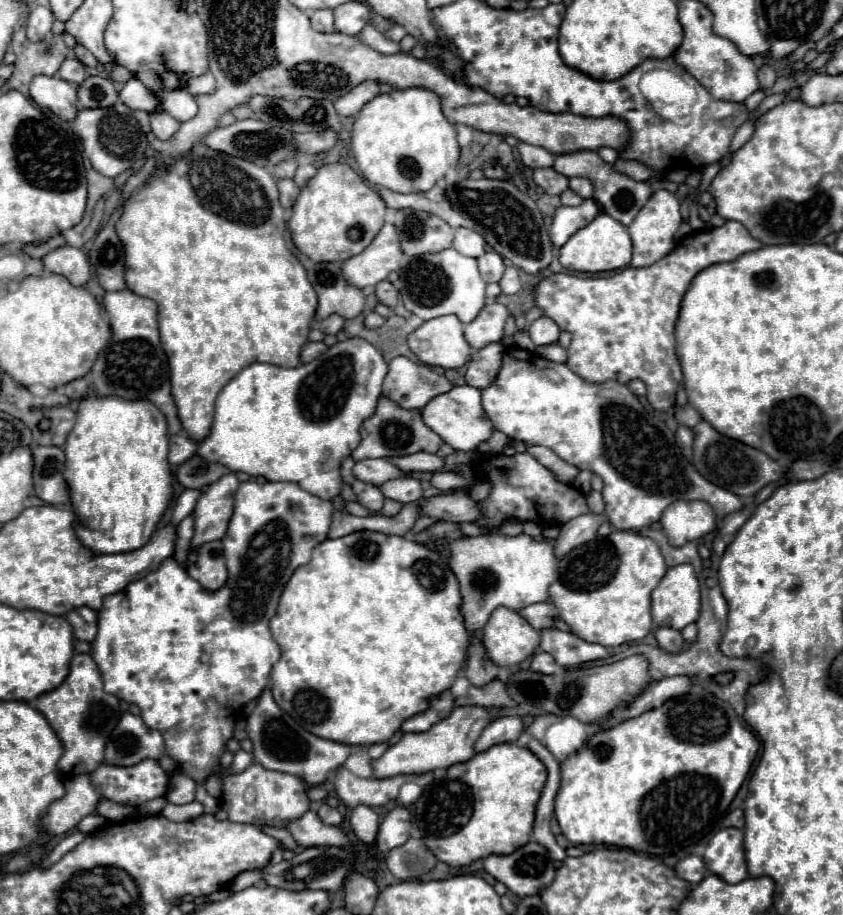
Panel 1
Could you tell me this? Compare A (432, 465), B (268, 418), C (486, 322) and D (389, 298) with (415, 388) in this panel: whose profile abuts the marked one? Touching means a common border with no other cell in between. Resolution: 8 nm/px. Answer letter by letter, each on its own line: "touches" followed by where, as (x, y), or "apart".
A: apart
B: touches (384, 378)
C: apart
D: apart

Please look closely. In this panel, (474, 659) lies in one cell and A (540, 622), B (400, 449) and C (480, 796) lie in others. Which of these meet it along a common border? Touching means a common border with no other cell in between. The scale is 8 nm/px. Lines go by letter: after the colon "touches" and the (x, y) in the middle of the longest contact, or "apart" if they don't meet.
A: apart
B: apart
C: apart

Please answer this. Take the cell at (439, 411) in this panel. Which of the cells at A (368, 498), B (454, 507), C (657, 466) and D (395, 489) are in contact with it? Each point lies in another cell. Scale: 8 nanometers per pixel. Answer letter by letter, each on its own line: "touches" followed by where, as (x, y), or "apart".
A: apart
B: apart
C: touches (485, 411)
D: apart

